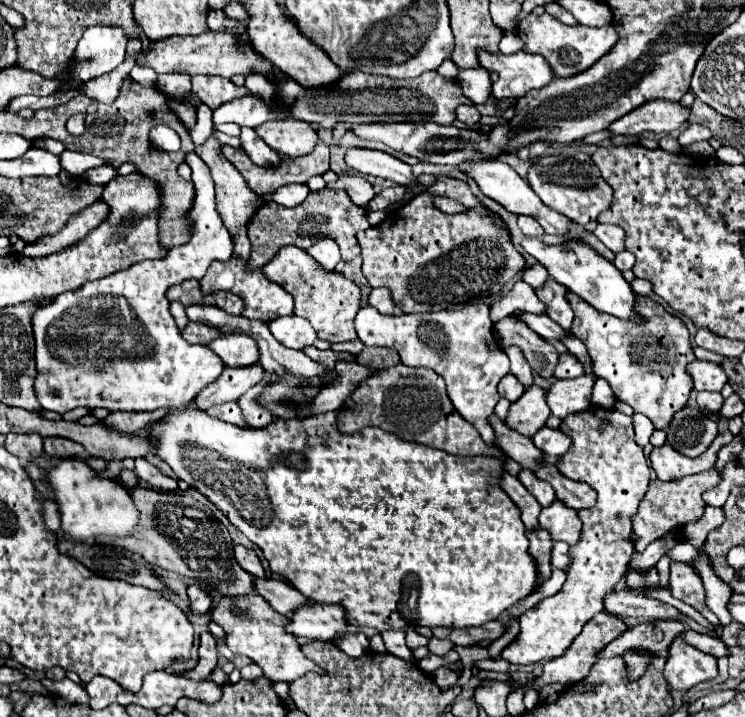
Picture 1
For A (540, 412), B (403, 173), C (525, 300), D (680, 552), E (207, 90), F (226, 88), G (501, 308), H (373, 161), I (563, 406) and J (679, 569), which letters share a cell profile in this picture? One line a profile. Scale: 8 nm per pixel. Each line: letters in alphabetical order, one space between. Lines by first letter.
A
B H
C G
D
E F
I
J

